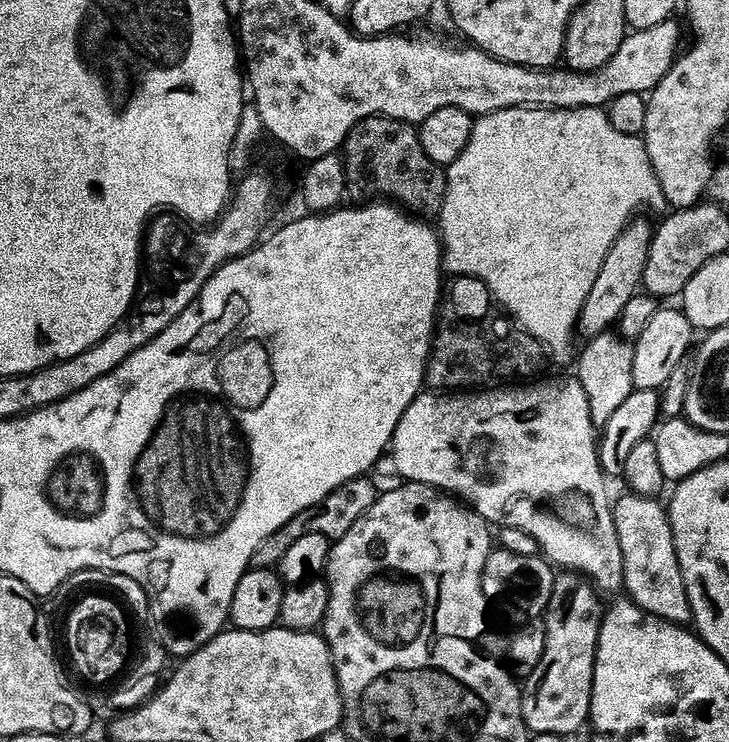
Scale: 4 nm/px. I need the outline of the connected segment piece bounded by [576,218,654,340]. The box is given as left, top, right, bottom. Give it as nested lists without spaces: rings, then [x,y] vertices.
[[[636,218],[618,234],[614,246],[606,250],[606,258],[602,258],[602,266],[598,270],[598,278],[594,278],[594,286],[590,294],[586,294],[586,302],[582,302],[582,310],[576,319],[576,332],[584,340],[594,338],[598,334],[609,331],[615,325],[618,314],[626,307],[626,302],[641,291],[644,282],[644,267],[650,252],[653,225]]]

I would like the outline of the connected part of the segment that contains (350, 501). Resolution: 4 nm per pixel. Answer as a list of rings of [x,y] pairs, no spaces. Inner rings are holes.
[[[367,475],[355,476],[350,482],[338,486],[333,492],[326,494],[326,498],[322,498],[320,504],[315,504],[312,508],[294,514],[294,518],[290,518],[290,522],[278,526],[278,530],[274,530],[274,534],[270,534],[270,538],[258,542],[258,550],[254,550],[252,555],[251,567],[275,569],[286,554],[286,550],[290,550],[290,546],[294,546],[294,542],[298,542],[298,538],[302,538],[302,534],[317,532],[326,537],[329,542],[342,538],[342,534],[346,534],[346,530],[350,530],[350,526],[354,526],[354,522],[358,522],[358,518],[362,518],[362,514],[366,514],[366,510],[370,510],[370,506],[374,506],[378,488],[375,488],[368,479]]]

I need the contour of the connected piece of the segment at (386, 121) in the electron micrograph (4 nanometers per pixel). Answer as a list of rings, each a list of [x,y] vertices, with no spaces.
[[[388,116],[366,118],[348,131],[342,145],[342,159],[349,185],[365,184],[380,195],[377,197],[424,218],[439,213],[448,177],[445,169],[422,150],[420,133],[413,125]]]

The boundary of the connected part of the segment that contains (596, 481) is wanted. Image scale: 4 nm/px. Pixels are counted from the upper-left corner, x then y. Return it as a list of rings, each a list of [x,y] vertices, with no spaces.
[[[575,378],[569,380],[544,380],[541,384],[532,384],[529,388],[520,386],[492,386],[487,390],[422,390],[406,406],[402,418],[398,418],[398,426],[392,435],[390,456],[392,464],[401,472],[403,479],[418,484],[431,484],[433,488],[441,489],[457,498],[468,507],[474,509],[489,525],[500,528],[513,528],[530,534],[536,540],[537,549],[549,564],[560,570],[575,572],[589,581],[593,588],[601,594],[616,592],[624,588],[622,549],[619,545],[618,534],[615,532],[615,518],[610,498],[604,493],[606,477],[600,468],[600,454],[598,451],[598,432],[590,418],[590,406],[586,402],[586,390],[582,390],[580,381]]]

